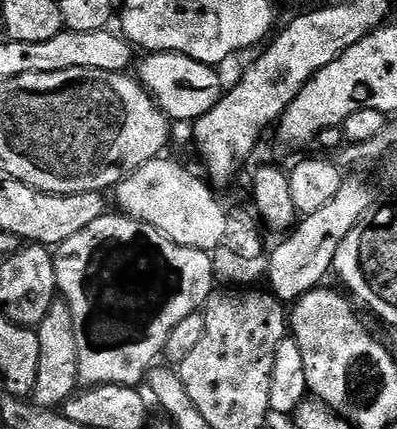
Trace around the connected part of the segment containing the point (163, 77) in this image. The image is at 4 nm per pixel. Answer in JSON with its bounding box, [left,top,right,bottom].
[136,51,224,124]

